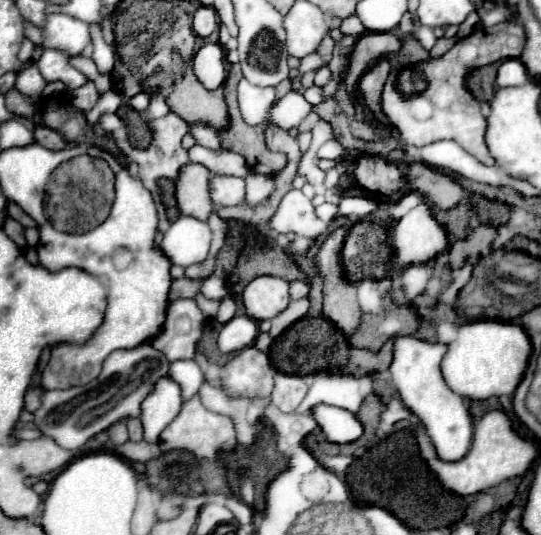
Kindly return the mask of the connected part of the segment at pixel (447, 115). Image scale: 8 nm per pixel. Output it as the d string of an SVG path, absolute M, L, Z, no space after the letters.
M502 21L494 29L488 29L488 33L482 29L472 31L472 35L460 39L448 53L444 53L438 59L428 59L426 63L422 61L400 69L392 69L386 81L396 83L386 83L382 89L380 97L382 113L388 117L392 127L400 133L400 141L406 145L424 147L432 141L454 139L478 161L494 165L494 159L490 157L484 143L486 119L480 113L478 101L470 95L468 89L464 89L464 79L476 67L500 61L502 57L520 57L522 45L524 45L522 27L514 21Z

